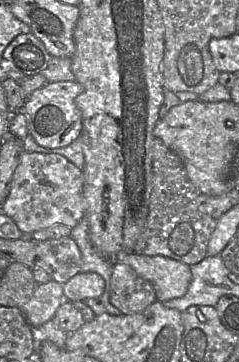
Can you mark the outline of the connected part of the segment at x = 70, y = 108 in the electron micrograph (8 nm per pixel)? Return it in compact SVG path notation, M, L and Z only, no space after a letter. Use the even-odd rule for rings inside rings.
M76 81L47 83L35 90L26 100L22 112L26 115L29 134L44 148L63 148L81 136L82 116L75 104L75 98L83 87Z

